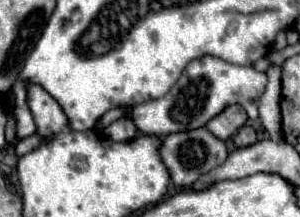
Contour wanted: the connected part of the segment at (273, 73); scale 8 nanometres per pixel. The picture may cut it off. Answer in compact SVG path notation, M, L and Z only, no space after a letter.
M271 66L267 72L267 88L259 100L259 118L275 142L283 142L281 134L281 68Z

